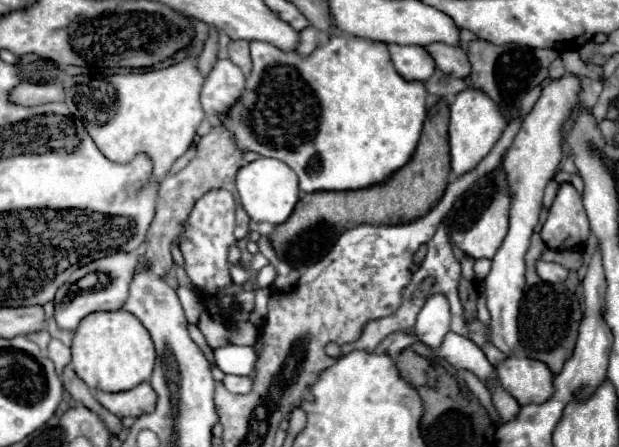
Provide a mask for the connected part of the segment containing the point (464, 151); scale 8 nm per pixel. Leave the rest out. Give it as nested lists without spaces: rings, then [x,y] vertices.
[[[464,89],[462,93],[458,93],[454,103],[450,105],[450,127],[448,127],[452,173],[460,177],[472,171],[490,153],[502,131],[504,131],[504,117],[500,117],[500,109],[496,109],[496,105],[492,105],[492,101],[484,97],[484,93],[480,93],[478,89]]]

